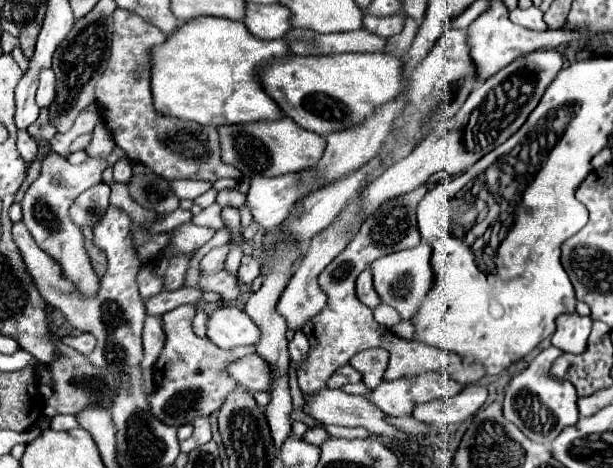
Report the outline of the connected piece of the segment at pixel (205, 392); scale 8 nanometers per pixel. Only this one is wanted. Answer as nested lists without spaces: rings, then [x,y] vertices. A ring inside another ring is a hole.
[[[180,305],[160,317],[164,325],[164,347],[158,361],[154,363],[156,391],[148,401],[152,407],[152,415],[172,427],[192,423],[196,417],[206,417],[218,411],[228,393],[236,387],[234,379],[226,373],[226,367],[254,351],[252,347],[236,347],[226,351],[216,347],[210,339],[196,337],[192,331],[196,309],[196,305]]]

